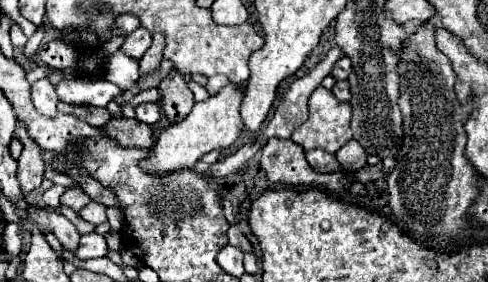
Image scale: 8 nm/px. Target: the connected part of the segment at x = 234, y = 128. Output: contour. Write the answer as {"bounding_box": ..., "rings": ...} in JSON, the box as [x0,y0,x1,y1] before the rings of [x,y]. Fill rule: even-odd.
{"bounding_box":[141,84,245,176],"rings":[[[227,84],[215,96],[211,96],[203,102],[195,102],[195,106],[187,114],[187,118],[183,118],[177,124],[171,124],[159,136],[155,148],[151,150],[151,156],[147,158],[147,162],[141,162],[141,166],[145,166],[145,170],[151,174],[163,174],[165,176],[173,170],[195,168],[197,160],[211,150],[229,148],[243,132],[243,120],[239,114],[243,94],[245,94],[243,84]]]}

